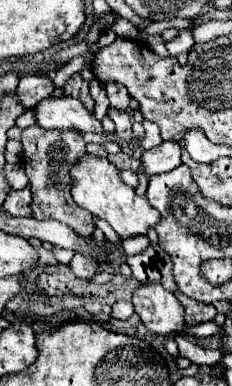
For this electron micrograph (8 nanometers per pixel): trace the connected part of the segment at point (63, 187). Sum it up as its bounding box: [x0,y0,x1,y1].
[22,125,96,235]

